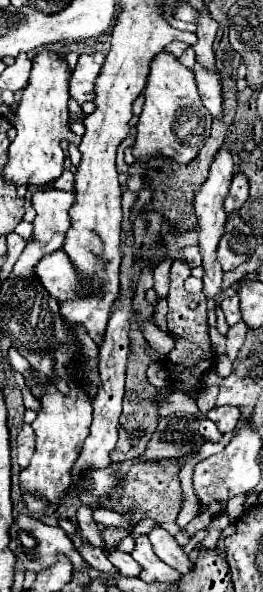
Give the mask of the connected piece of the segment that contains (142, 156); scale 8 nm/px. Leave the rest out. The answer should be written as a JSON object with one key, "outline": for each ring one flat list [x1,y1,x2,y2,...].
{"outline":[[162,52,150,64,148,84,146,84,146,102,136,126,138,136,132,146,134,162,148,162,158,156,176,160,178,164,188,164,202,150,204,142,210,136,212,114,204,108,198,88,192,76,192,70,182,66,172,54]]}

